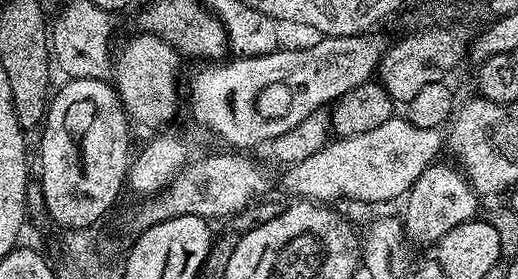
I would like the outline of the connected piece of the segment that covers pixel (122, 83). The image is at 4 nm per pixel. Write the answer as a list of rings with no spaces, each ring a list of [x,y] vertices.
[[[141,31],[140,36],[132,36],[114,56],[114,87],[120,95],[129,121],[145,124],[152,130],[160,130],[176,116],[180,104],[182,108],[182,92],[176,75],[180,72],[181,57],[161,36],[153,36],[151,32]]]

